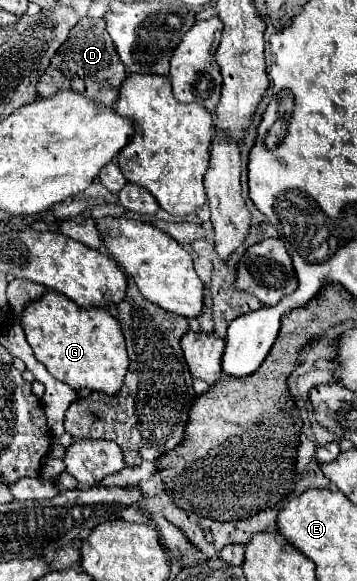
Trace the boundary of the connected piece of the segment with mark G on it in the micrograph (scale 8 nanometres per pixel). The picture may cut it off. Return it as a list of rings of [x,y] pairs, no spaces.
[[[48,290],[22,310],[20,320],[34,356],[56,380],[66,382],[74,390],[90,388],[106,394],[118,392],[128,370],[128,354],[120,324],[106,308],[88,310],[68,296]]]

